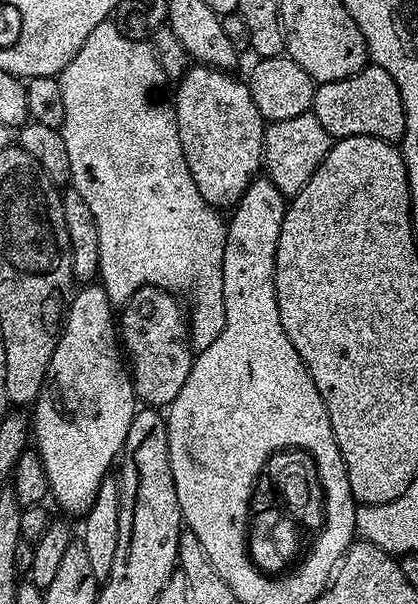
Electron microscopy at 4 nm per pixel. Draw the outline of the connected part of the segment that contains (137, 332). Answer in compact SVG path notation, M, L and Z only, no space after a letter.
M141 287L120 311L120 343L128 356L128 370L134 380L139 404L150 409L166 409L184 389L192 362L188 319L184 307L171 292L160 287Z

